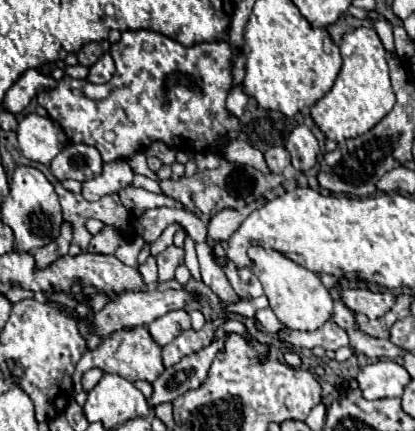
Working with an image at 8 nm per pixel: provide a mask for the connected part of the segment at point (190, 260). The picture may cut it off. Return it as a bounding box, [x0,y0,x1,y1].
[185,238,201,280]

